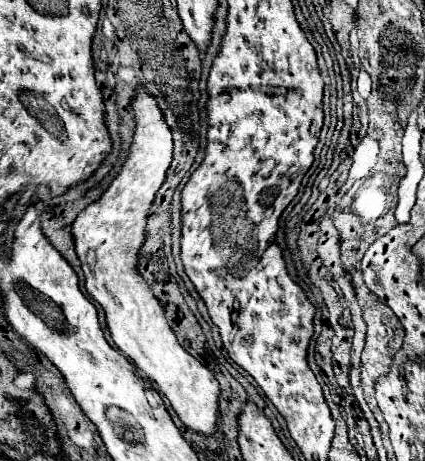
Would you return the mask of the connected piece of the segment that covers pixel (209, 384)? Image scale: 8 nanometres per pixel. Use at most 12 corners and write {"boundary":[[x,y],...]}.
{"boundary":[[144,87],[130,157],[76,217],[86,291],[184,425],[218,429],[218,381],[138,273],[172,133]]}

